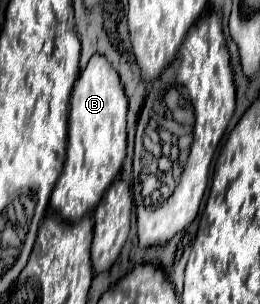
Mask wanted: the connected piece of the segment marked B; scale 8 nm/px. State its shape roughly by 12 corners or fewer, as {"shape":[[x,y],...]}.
{"shape":[[95,54],[75,82],[51,208],[97,208],[127,154],[127,96]]}

